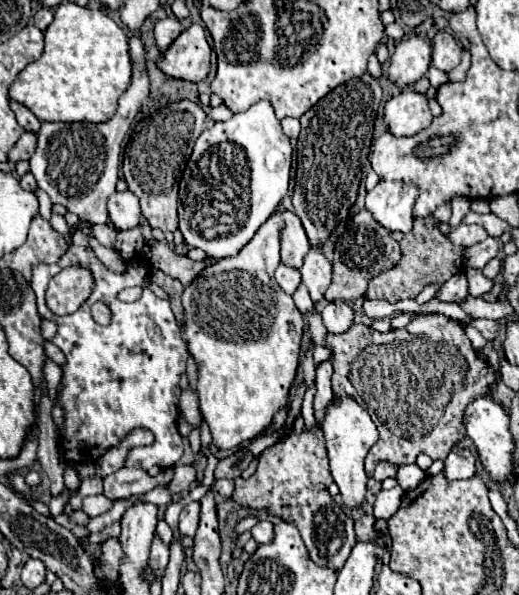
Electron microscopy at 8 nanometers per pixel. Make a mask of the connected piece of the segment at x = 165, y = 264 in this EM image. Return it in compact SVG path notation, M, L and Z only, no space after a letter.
M152 241L150 243L150 263L154 269L164 271L170 277L176 277L182 281L182 285L190 285L206 265L212 265L216 259L204 259L204 261L190 261L186 255L178 255L166 241Z

